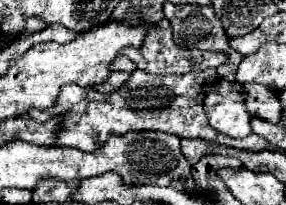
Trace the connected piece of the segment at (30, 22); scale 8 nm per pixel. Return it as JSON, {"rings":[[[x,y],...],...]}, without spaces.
{"rings":[[[27,18],[25,20],[25,30],[19,34],[19,38],[27,38],[29,34],[35,34],[37,30],[43,30],[47,28],[45,22],[41,22],[41,18]]]}

